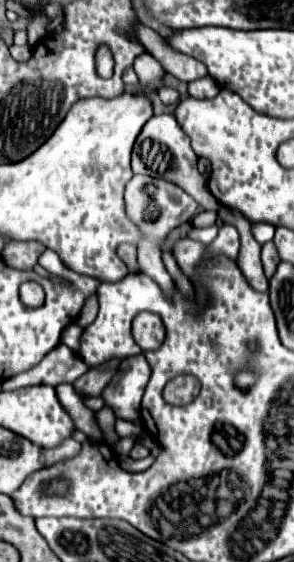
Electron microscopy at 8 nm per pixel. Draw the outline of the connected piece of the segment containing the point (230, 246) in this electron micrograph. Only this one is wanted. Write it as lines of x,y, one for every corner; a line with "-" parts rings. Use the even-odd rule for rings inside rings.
222,225
218,237
208,245
210,255
224,253
230,259
238,257
238,229
232,225

